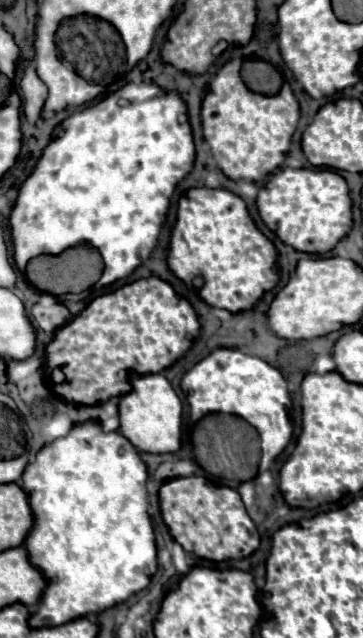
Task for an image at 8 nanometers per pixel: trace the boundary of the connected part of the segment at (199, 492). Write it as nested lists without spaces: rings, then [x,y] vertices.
[[[206,476],[172,478],[162,484],[158,496],[162,520],[168,526],[172,538],[186,552],[196,554],[198,558],[214,562],[238,560],[250,556],[260,546],[258,530],[246,514],[240,494],[224,484],[214,484]]]

